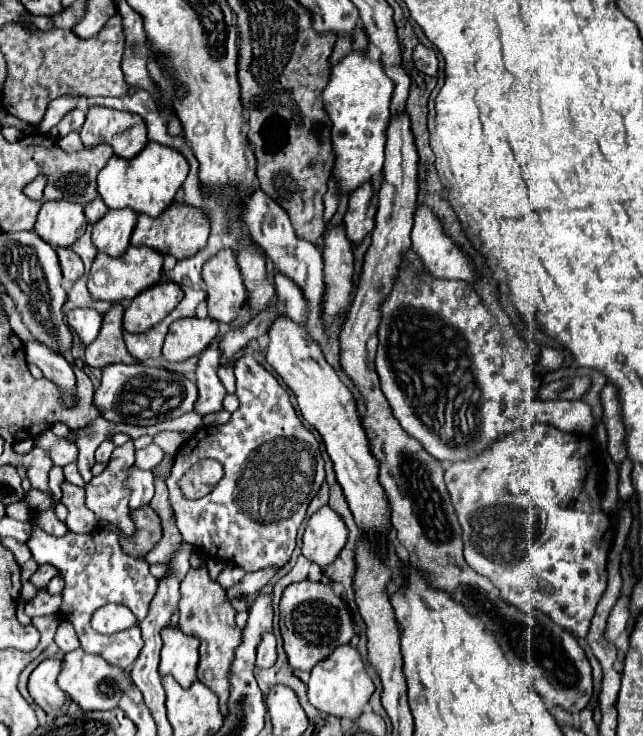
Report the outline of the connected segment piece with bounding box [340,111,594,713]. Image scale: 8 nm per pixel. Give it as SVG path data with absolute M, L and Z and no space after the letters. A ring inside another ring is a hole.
M398 113L390 119L388 125L388 143L386 143L386 163L382 167L382 187L378 191L378 213L376 213L376 227L372 231L372 243L364 255L364 267L358 279L358 289L348 311L346 323L340 331L340 367L350 377L354 389L358 391L364 403L362 425L370 437L370 451L378 461L380 473L378 481L386 491L388 507L390 507L390 521L396 529L398 541L408 551L408 563L416 569L432 575L432 585L450 593L458 603L462 603L470 615L484 621L486 629L492 631L510 661L510 655L516 657L532 657L540 669L540 675L548 679L546 685L546 701L554 705L578 713L582 711L592 699L592 669L590 663L578 645L578 641L562 627L554 623L546 623L544 619L530 617L516 609L514 605L506 603L498 589L488 581L488 577L476 573L464 561L464 543L462 543L462 529L456 519L456 511L450 503L450 495L444 483L444 469L440 461L426 453L420 441L412 439L400 423L394 419L386 397L380 391L378 373L374 369L376 357L376 329L380 323L380 305L386 295L392 291L396 269L402 263L402 251L408 249L410 231L412 231L412 215L416 209L416 193L418 181L416 171L418 167L418 153L410 129L408 113Z

